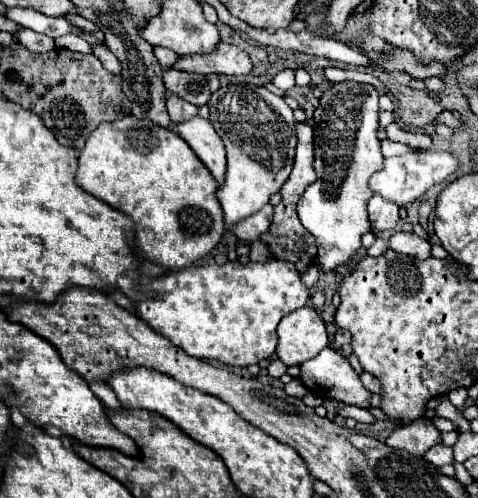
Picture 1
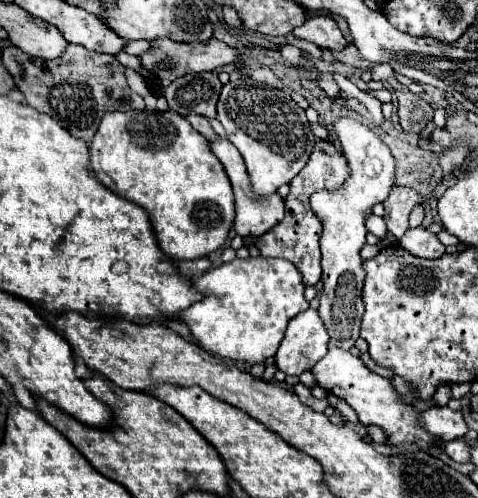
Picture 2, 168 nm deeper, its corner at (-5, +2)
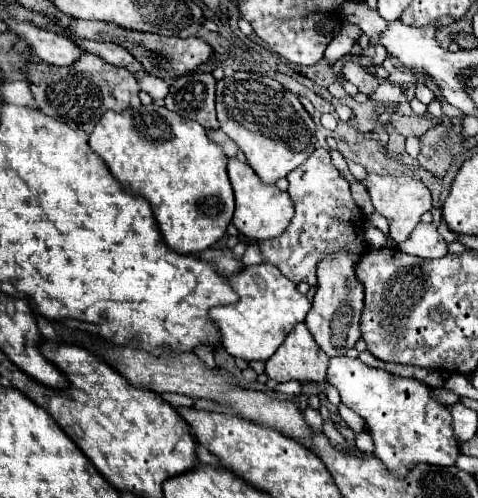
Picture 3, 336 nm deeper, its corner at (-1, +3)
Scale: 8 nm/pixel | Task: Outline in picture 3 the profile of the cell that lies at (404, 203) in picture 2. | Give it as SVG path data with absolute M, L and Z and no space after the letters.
M367 173L361 183L367 187L375 211L381 213L387 219L387 223L389 223L389 235L397 243L401 243L403 239L407 239L411 235L413 227L419 223L421 215L431 209L431 193L429 193L429 189L421 181L417 181L413 177L407 177L407 175L389 177L389 175Z

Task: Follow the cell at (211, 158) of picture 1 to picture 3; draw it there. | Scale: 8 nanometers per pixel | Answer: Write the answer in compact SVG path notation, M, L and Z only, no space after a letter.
M229 159L229 179L235 191L235 215L233 215L233 225L247 237L263 241L263 239L273 239L279 237L287 225L293 219L293 201L289 199L289 193L279 191L275 185L267 185L259 181L255 171L241 163L239 159Z

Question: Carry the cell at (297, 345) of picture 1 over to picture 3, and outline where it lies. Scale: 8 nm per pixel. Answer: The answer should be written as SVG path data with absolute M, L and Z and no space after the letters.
M299 323L285 339L285 343L277 349L277 353L267 359L267 377L277 383L283 381L313 381L323 383L327 375L329 357L315 343L309 329Z

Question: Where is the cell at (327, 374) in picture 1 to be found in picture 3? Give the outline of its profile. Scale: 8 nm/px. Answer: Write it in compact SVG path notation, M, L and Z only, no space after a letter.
M347 355L329 361L327 381L339 391L345 405L365 419L367 433L375 443L373 453L391 473L395 473L395 477L405 477L417 463L439 467L455 465L459 457L459 441L453 435L451 411L447 405L431 397L431 387L423 381L395 377L383 369L371 369Z

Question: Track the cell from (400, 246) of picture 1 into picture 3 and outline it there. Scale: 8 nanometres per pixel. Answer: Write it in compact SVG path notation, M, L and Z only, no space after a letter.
M419 223L407 241L399 243L399 251L423 259L437 259L449 253L445 239L439 235L435 225Z

